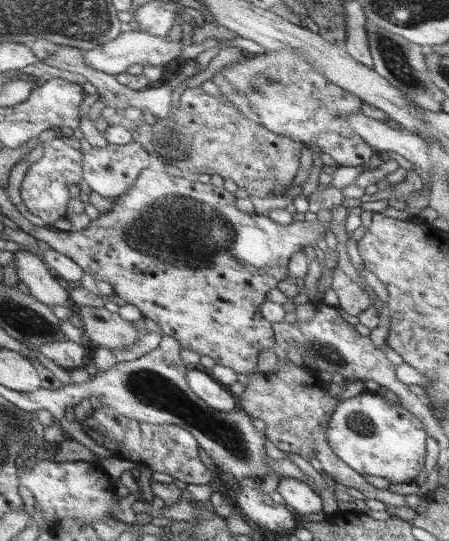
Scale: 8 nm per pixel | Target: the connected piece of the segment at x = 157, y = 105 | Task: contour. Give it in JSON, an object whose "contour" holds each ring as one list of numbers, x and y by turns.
{"contour":[[60,48,56,54,52,54,50,58,46,58,46,60,42,60,42,64,48,64,50,68,58,68,58,70,68,70,68,72,74,72,74,74,80,74,80,76,84,76,86,78,86,82,90,82,94,88,96,88,96,92,98,92,98,98,106,104,106,108,128,108,128,106,132,106,132,108,138,108,138,110,148,110,150,114,154,114,154,118,164,118,164,116,168,116,170,114,170,96,172,96,172,92,176,90,174,86,170,86,170,84,158,84,158,86,154,86,154,88,144,88,144,90,140,90,140,92,134,92,134,90,128,90,128,88,124,88,124,86,120,86,118,82,116,82,116,76,106,76,106,74,102,74,102,72,96,72,96,70,92,70,90,66,84,66,82,64,82,58,80,58,80,52,76,50,76,48]]}

